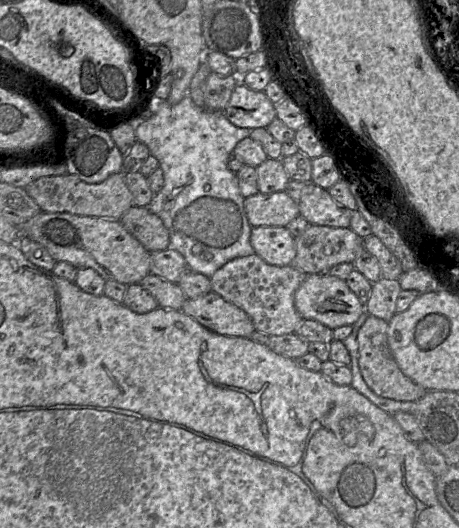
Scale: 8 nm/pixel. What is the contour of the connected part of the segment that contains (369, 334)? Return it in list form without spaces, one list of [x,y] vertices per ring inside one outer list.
[[[368,315],[358,331],[359,368],[367,386],[377,395],[398,401],[417,401],[427,392],[407,377],[391,354],[387,338],[388,322]]]

